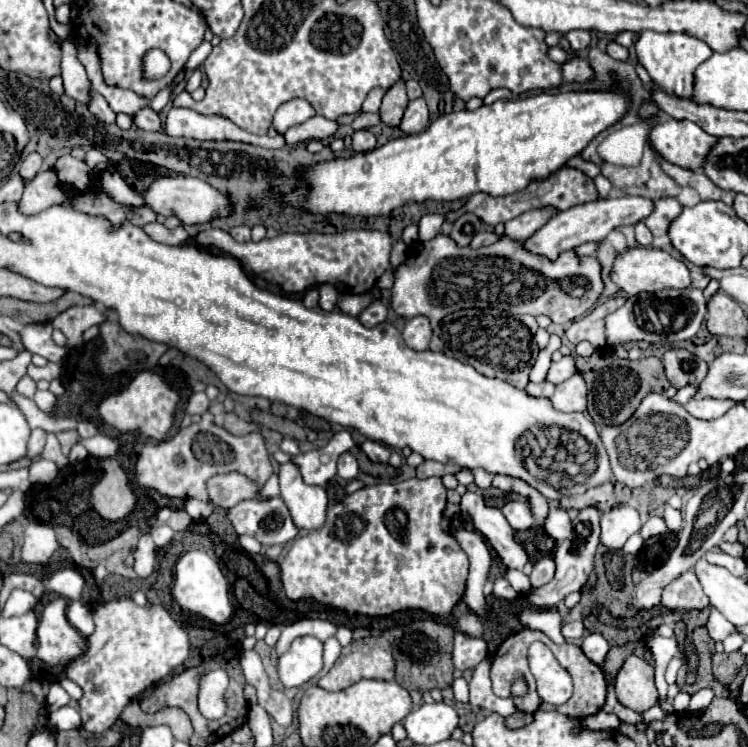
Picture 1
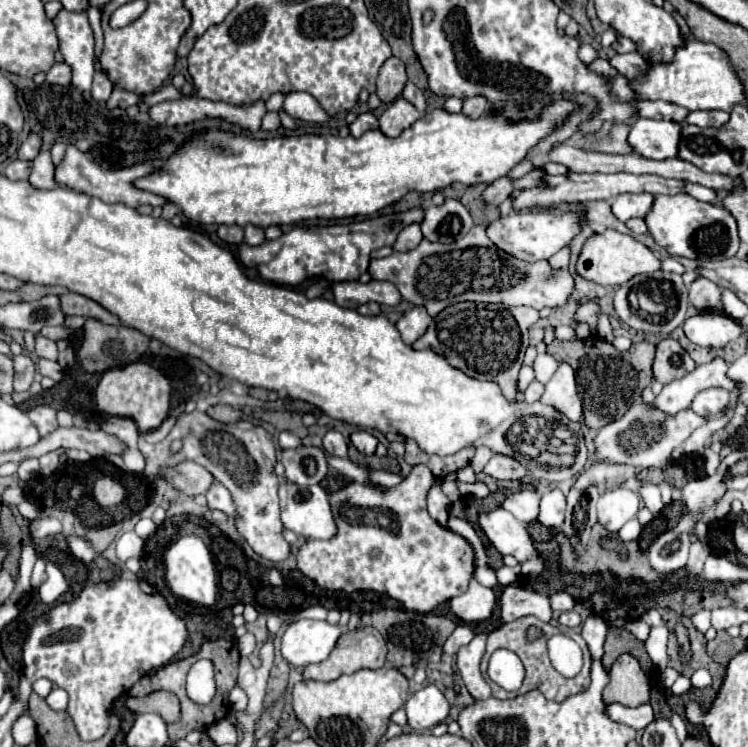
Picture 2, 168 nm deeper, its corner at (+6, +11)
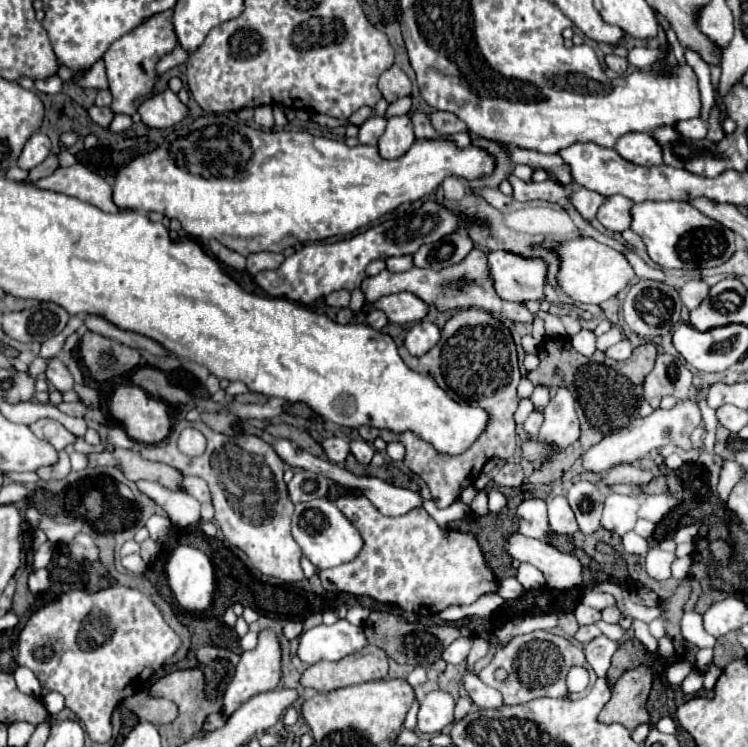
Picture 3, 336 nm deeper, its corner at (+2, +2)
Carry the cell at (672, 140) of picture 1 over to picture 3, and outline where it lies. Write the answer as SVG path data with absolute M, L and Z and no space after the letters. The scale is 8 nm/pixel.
M626 133L616 143L616 151L636 165L662 165L662 147L650 133Z

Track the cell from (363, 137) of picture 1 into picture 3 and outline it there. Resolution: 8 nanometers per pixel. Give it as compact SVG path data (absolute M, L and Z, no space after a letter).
M370 117L360 127L358 141L366 143L366 145L376 145L378 139L380 139L380 135L384 133L384 129L386 129L386 119L382 119L382 117Z

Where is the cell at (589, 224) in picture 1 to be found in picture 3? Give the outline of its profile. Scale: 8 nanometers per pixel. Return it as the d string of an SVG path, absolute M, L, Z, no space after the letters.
M490 251L490 271L496 291L508 301L542 301L548 263L512 251Z

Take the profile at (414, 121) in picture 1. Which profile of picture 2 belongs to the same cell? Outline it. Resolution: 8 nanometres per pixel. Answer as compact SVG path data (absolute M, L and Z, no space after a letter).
M398 98L380 116L380 132L390 138L396 138L402 134L402 130L410 128L418 118L418 110L408 100Z

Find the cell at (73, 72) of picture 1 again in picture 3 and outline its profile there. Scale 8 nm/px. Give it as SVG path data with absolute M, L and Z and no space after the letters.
M52 75L52 77L48 77L48 79L36 81L36 89L42 91L42 93L48 93L48 95L60 93L60 91L62 91L62 85L64 85L64 81L62 81L58 75Z

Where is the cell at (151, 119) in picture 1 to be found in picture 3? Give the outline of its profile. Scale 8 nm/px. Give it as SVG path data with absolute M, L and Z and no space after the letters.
M92 107L92 109L88 109L88 113L90 113L92 121L102 127L108 127L114 119L114 111L110 107Z

